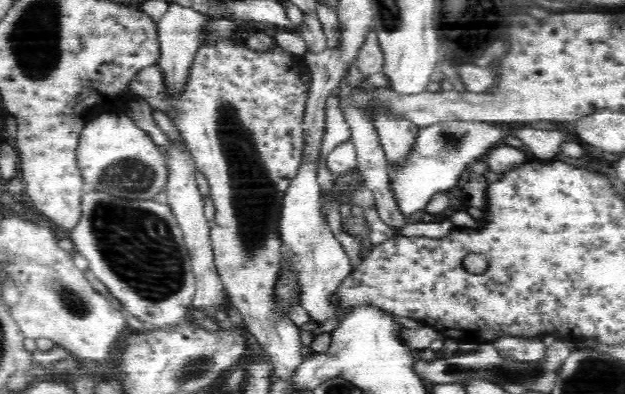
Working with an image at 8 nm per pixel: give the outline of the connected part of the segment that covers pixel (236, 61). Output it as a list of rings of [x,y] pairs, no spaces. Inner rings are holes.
[[[205,28],[202,29],[200,37],[205,40],[205,43],[194,53],[194,59],[189,67],[189,73],[186,74],[186,81],[180,87],[180,94],[176,96],[169,94],[167,82],[165,82],[164,70],[157,67],[157,64],[140,69],[139,73],[129,81],[127,92],[132,95],[137,95],[139,98],[143,98],[154,110],[163,111],[168,115],[180,132],[182,141],[185,142],[185,145],[189,148],[189,153],[193,156],[193,163],[197,166],[197,170],[207,178],[210,186],[210,195],[216,208],[216,218],[210,229],[210,239],[213,247],[214,264],[221,278],[221,285],[225,288],[224,293],[227,296],[229,305],[235,306],[237,310],[239,310],[239,313],[243,316],[243,321],[245,321],[249,329],[252,330],[256,347],[260,347],[266,359],[269,360],[269,363],[273,364],[274,373],[278,377],[288,378],[288,375],[293,373],[298,365],[301,365],[301,362],[307,355],[303,354],[303,350],[301,350],[303,349],[303,343],[301,342],[300,326],[295,325],[290,318],[285,316],[286,307],[282,305],[282,301],[280,301],[279,296],[277,296],[277,281],[279,281],[280,277],[283,255],[287,255],[287,253],[290,252],[282,243],[277,227],[279,227],[279,218],[281,216],[286,190],[291,186],[293,179],[295,179],[299,172],[299,165],[301,165],[301,159],[303,159],[303,117],[305,117],[309,83],[308,81],[304,81],[304,71],[299,67],[299,63],[295,63],[293,55],[289,55],[289,50],[277,51],[277,53],[273,53],[273,51],[251,51],[251,49],[247,48],[245,42],[243,42],[241,46],[235,45],[235,36],[223,39],[219,34],[207,32]]]

